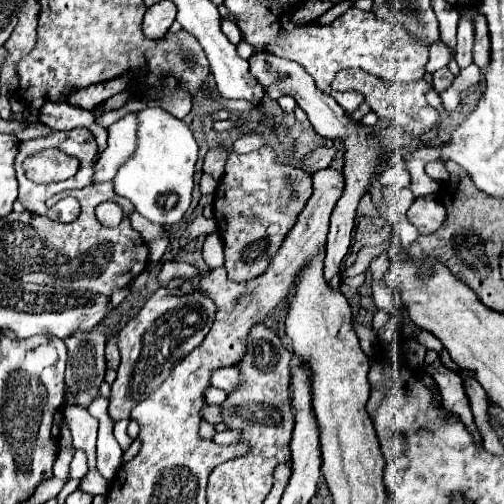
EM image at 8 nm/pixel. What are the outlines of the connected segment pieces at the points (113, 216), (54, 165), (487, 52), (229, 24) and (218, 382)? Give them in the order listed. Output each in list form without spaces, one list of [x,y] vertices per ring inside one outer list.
[[[101,203],[97,209],[95,209],[95,215],[97,215],[97,219],[99,219],[99,223],[101,225],[105,225],[105,227],[115,227],[115,225],[119,225],[121,221],[123,221],[123,209],[117,205],[117,203]]]
[[[58,149],[41,151],[25,161],[25,173],[35,183],[55,183],[69,179],[77,173],[79,159],[65,155]]]
[[[483,15],[475,17],[475,45],[473,45],[473,63],[479,65],[481,69],[487,69],[491,61],[491,37],[487,29],[487,21]]]
[[[221,19],[221,31],[229,37],[231,43],[239,43],[239,41],[241,41],[241,37],[239,37],[239,29],[237,29],[237,25],[235,25],[233,21],[229,21],[229,19]]]
[[[225,367],[225,369],[217,369],[215,375],[211,377],[213,387],[219,387],[227,393],[231,393],[233,389],[239,387],[239,383],[243,381],[243,375],[239,371],[239,367]]]

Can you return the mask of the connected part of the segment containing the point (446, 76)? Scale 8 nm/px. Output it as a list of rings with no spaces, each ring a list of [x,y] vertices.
[[[447,67],[433,73],[433,87],[435,87],[437,95],[441,95],[445,89],[449,89],[451,83],[453,83],[453,75],[451,75],[451,71]]]

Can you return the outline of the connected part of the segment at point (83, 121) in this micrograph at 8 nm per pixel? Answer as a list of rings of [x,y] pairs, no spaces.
[[[48,101],[40,109],[39,120],[53,130],[58,131],[88,127],[99,147],[98,158],[107,147],[107,129],[95,123],[95,116],[91,111],[73,107],[67,103]]]

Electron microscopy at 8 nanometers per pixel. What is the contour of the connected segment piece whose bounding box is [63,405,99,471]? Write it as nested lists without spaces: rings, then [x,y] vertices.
[[[67,405],[63,413],[73,435],[73,447],[85,451],[89,469],[93,471],[95,469],[95,439],[97,439],[99,421],[91,417],[91,413],[79,405]]]

